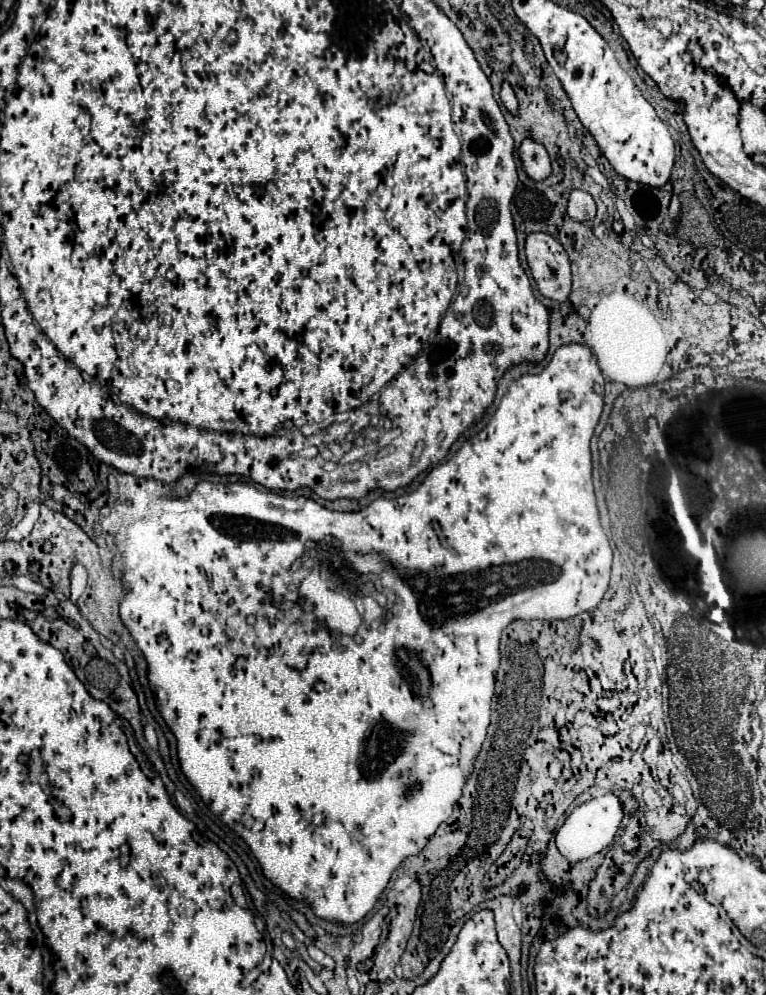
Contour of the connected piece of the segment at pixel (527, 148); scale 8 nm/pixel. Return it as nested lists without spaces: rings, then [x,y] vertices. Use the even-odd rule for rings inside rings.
[[[526,139],[522,147],[518,147],[518,155],[522,161],[522,169],[532,181],[542,181],[550,175],[550,157],[544,151],[542,143],[534,143],[534,139]]]

